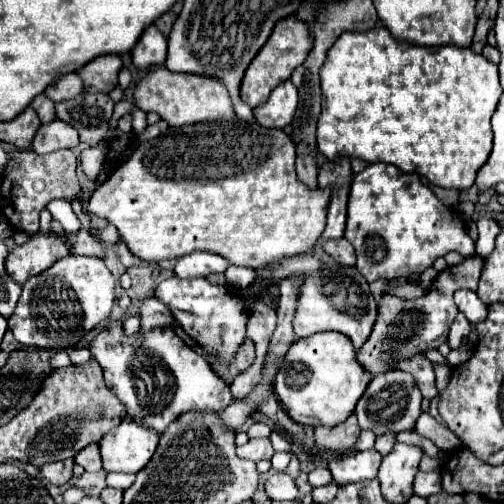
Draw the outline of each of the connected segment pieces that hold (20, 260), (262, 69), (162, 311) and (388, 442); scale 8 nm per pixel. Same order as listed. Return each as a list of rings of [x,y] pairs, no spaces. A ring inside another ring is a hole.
[[[48,231],[36,233],[26,243],[16,245],[6,257],[6,273],[16,281],[24,283],[32,275],[46,271],[54,261],[68,255],[68,247],[62,237]]]
[[[286,17],[276,23],[276,29],[270,35],[270,41],[258,51],[258,57],[250,63],[244,79],[240,95],[250,105],[256,107],[286,79],[290,79],[292,71],[304,63],[304,57],[308,57],[308,49],[312,49],[312,37],[308,37],[308,25],[300,21],[298,17]]]
[[[146,297],[142,307],[140,307],[140,321],[142,321],[142,327],[140,331],[146,333],[146,331],[152,331],[156,327],[172,327],[172,313],[170,309],[160,303],[158,297]]]
[[[386,433],[386,435],[380,435],[376,439],[376,451],[380,451],[382,455],[392,451],[394,445],[396,445],[396,433]]]

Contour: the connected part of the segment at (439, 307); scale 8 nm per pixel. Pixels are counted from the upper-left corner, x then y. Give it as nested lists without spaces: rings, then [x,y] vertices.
[[[472,255],[472,257],[466,257],[464,263],[444,269],[434,279],[434,283],[432,283],[434,287],[420,299],[406,301],[406,299],[400,299],[394,295],[384,295],[384,299],[378,307],[378,321],[374,325],[374,331],[372,331],[370,339],[364,343],[364,347],[358,351],[358,361],[366,367],[366,371],[372,377],[386,373],[386,371],[394,369],[394,363],[414,357],[418,353],[424,353],[426,349],[432,349],[432,347],[438,347],[440,343],[444,343],[448,337],[450,323],[454,321],[454,317],[458,313],[452,295],[458,287],[476,289],[480,271],[482,271],[482,257]]]

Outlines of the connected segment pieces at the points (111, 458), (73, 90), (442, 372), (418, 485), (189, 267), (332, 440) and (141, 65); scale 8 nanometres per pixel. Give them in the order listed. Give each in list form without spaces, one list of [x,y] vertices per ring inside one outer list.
[[[122,421],[98,443],[104,469],[138,473],[158,447],[158,433],[136,421]]]
[[[66,73],[64,77],[58,77],[48,89],[44,91],[52,101],[66,101],[70,97],[78,97],[84,91],[84,85],[76,73]]]
[[[434,363],[434,373],[436,373],[436,387],[438,387],[438,391],[444,391],[444,387],[448,385],[448,379],[450,379],[450,367]]]
[[[418,471],[416,479],[414,479],[414,493],[420,497],[430,497],[434,493],[438,493],[442,489],[440,485],[440,473],[432,471],[432,473],[422,473]]]
[[[194,251],[178,259],[174,273],[178,277],[208,277],[210,273],[224,273],[230,267],[230,263],[208,251]]]
[[[350,415],[344,423],[340,423],[336,427],[316,427],[314,445],[318,449],[332,449],[332,451],[350,449],[350,447],[354,447],[358,435],[360,435],[360,427],[356,423],[356,417]]]
[[[150,25],[140,35],[140,41],[132,49],[132,63],[138,69],[146,69],[150,65],[158,65],[166,61],[166,37],[156,29],[156,25]]]

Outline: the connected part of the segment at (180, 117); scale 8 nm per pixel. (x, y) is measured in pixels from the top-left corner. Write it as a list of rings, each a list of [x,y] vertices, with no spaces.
[[[164,65],[148,71],[138,81],[134,89],[134,103],[146,113],[148,111],[158,113],[172,127],[182,127],[182,125],[200,123],[200,121],[216,121],[216,119],[232,121],[234,117],[228,89],[218,79],[196,77],[188,73],[172,73]]]

